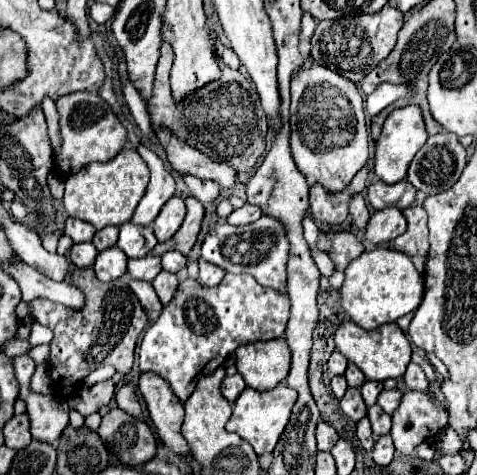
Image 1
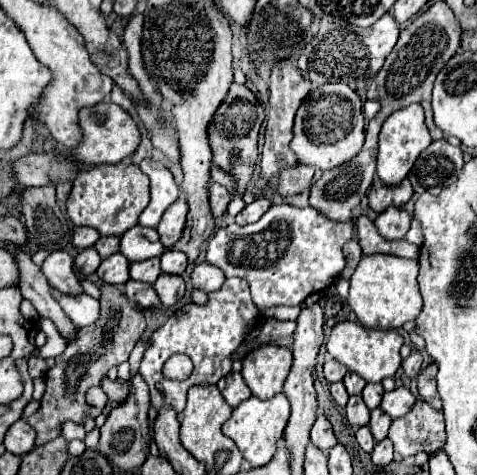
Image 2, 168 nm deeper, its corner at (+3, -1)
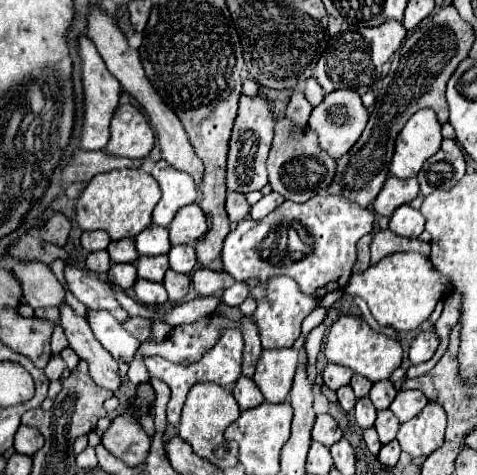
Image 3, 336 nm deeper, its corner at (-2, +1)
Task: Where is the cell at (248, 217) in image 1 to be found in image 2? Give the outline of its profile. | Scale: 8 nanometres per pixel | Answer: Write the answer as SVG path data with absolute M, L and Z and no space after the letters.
M258 197L254 203L246 205L246 207L236 215L236 223L238 223L238 225L256 223L256 221L266 213L266 209L270 209L270 205L272 205L272 199L268 199L268 197Z

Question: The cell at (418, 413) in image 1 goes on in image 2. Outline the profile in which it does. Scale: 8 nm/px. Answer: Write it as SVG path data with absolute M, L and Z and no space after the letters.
M420 399L410 413L392 421L388 437L402 457L412 457L418 451L432 455L446 443L442 421L444 415Z

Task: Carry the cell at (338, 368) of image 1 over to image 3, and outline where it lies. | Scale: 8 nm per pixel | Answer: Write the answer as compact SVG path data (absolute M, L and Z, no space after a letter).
M329 363L329 365L325 367L325 371L323 371L323 383L325 383L329 389L337 391L339 387L343 387L343 385L349 383L351 375L353 375L351 369L347 369L347 367L343 367L343 365Z

